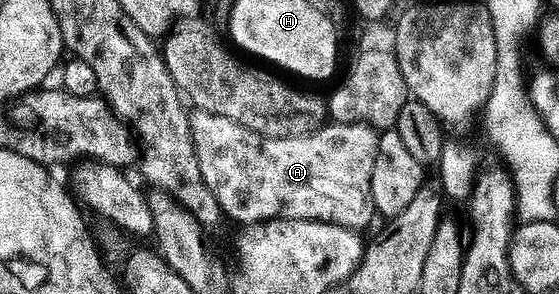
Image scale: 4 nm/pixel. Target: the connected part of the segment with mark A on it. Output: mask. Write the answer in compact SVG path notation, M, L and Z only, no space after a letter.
M200 109L189 111L191 141L199 161L199 173L207 181L207 189L221 206L222 212L240 225L266 219L318 219L340 227L362 229L375 219L371 201L371 169L375 165L378 132L367 123L335 123L318 126L304 133L287 137L266 137L221 117Z

